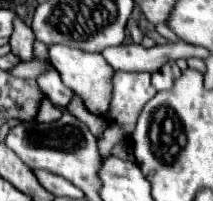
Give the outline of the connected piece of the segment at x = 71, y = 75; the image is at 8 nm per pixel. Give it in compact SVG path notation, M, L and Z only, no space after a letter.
M56 44L56 46L50 46L50 62L58 70L62 82L70 90L74 90L76 96L82 98L86 110L90 114L106 118L106 114L110 112L110 94L112 94L112 76L114 76L114 70L102 58L102 54L90 54L90 52L82 52L82 50L70 48L70 46Z

